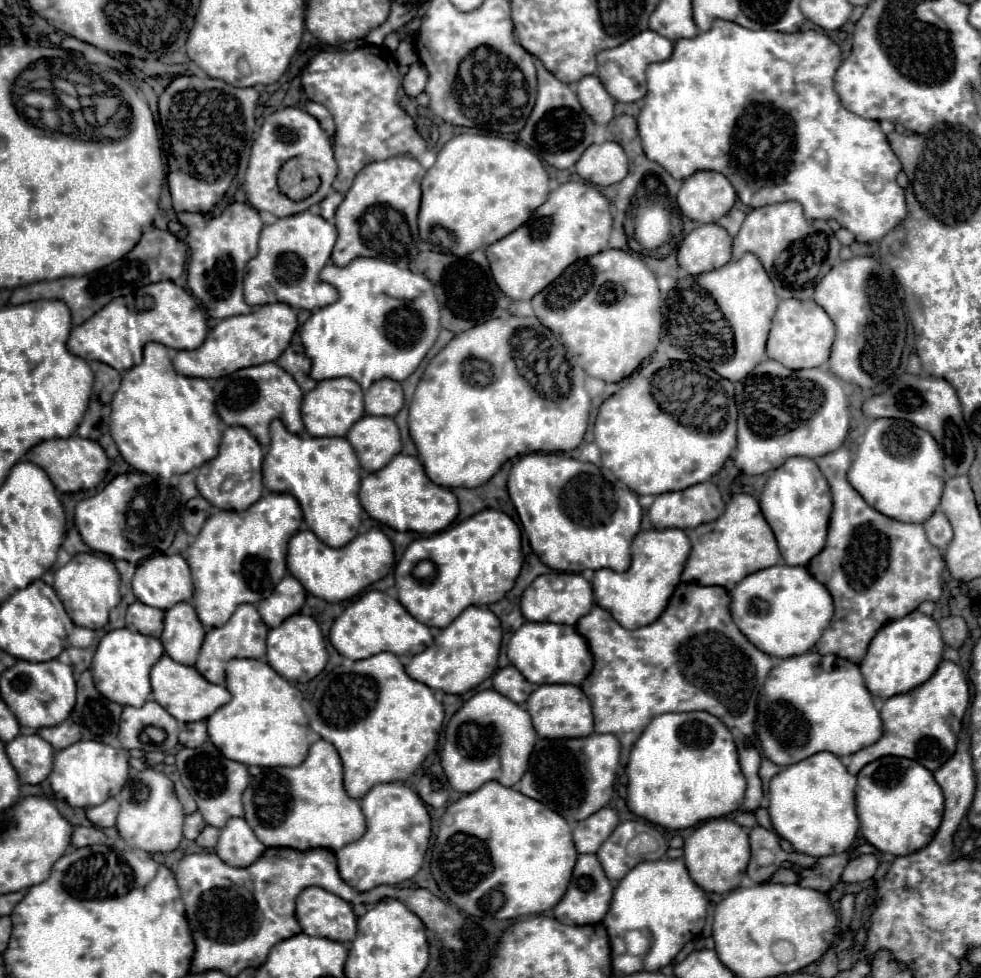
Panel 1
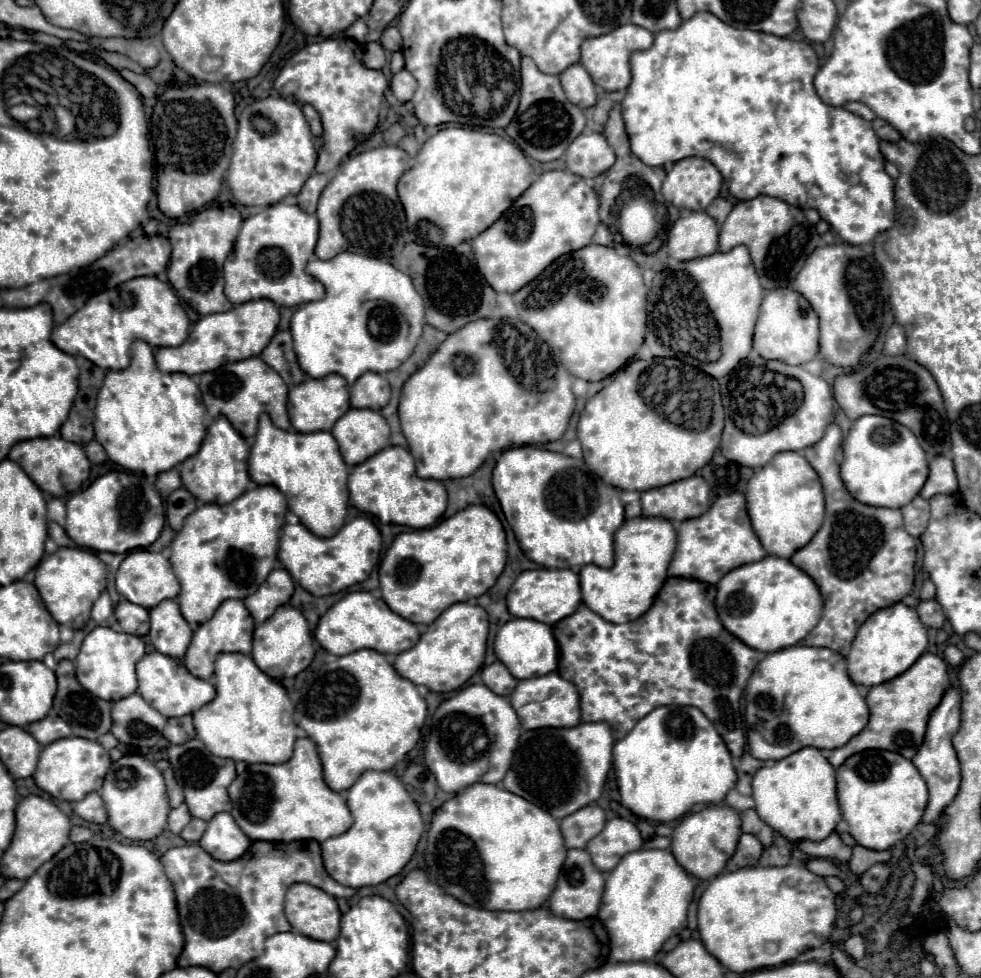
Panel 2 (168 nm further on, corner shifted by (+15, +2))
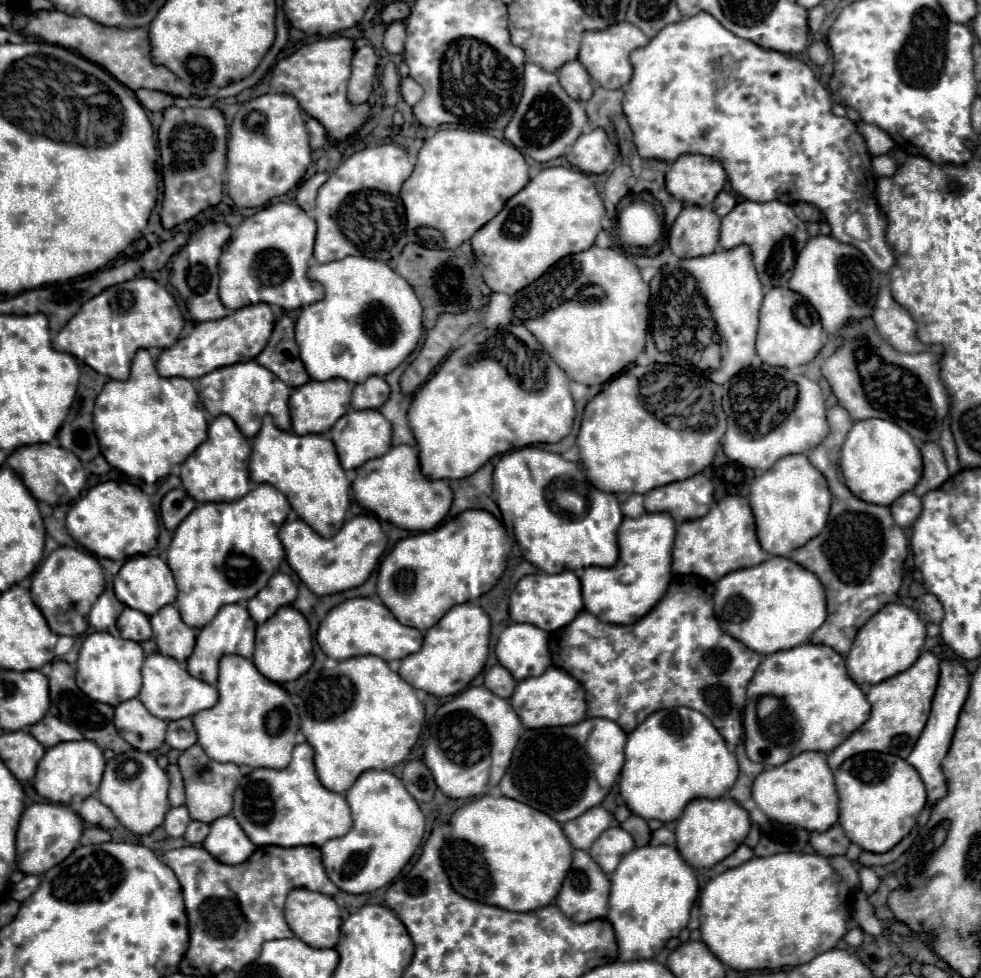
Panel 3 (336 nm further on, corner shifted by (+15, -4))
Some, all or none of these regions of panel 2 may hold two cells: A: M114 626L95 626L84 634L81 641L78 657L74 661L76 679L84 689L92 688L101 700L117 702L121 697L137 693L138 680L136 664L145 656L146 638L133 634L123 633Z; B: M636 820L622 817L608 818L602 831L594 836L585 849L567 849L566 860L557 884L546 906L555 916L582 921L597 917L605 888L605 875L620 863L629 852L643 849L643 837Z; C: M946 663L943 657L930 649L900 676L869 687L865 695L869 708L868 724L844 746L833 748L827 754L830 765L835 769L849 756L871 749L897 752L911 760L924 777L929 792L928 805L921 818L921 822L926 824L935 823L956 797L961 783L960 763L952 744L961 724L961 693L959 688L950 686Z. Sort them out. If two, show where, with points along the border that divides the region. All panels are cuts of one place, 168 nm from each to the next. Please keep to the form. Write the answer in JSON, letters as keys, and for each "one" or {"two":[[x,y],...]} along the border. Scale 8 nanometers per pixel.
{"A":"one","B":{"two":[[585,849],[591,861],[605,874]]},"C":{"two":[[949,685],[930,713],[923,740],[911,759]]}}

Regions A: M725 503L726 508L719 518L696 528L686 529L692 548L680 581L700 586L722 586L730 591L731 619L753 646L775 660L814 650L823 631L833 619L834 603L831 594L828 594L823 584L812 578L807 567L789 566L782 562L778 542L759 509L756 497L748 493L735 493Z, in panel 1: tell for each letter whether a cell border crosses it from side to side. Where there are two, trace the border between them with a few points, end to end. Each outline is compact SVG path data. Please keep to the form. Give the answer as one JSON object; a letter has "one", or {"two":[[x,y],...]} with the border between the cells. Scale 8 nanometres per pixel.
{"A":{"two":[[781,562],[749,573],[732,591]]}}

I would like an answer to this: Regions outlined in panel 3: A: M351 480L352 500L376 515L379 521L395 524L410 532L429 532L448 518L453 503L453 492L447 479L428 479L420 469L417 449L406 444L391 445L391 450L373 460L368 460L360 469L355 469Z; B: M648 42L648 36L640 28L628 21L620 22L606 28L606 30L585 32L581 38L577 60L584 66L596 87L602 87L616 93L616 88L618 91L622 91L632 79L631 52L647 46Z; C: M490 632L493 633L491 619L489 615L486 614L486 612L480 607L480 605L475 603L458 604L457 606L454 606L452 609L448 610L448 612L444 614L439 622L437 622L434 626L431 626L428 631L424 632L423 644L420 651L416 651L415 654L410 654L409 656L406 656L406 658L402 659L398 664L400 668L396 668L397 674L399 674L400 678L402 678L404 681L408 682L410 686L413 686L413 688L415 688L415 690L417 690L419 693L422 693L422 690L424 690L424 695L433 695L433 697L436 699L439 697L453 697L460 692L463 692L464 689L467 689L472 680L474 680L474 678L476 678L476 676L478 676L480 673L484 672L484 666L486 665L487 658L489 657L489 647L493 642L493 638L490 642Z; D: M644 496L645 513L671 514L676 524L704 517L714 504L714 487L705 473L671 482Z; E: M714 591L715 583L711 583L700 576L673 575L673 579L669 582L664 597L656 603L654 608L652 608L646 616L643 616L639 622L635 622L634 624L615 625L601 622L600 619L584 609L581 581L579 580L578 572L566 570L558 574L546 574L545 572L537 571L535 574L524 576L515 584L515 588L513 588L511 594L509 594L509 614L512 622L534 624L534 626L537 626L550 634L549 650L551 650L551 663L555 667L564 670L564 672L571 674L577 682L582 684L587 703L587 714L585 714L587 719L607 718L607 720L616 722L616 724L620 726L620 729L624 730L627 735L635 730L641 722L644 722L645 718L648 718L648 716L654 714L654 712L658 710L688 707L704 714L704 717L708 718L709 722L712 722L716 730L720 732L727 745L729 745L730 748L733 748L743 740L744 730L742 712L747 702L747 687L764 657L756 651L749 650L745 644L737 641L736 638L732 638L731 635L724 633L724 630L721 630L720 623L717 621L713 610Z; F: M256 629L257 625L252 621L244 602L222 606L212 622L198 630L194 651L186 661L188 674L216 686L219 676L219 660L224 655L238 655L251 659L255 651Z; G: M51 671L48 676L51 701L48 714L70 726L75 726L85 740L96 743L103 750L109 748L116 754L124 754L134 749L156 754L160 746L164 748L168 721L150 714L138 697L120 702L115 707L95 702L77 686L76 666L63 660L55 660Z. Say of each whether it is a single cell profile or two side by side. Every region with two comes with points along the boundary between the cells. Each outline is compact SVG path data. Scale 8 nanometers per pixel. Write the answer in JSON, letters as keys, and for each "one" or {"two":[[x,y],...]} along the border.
{"A":"one","B":"one","C":"one","D":"one","E":{"two":[[583,609],[568,623],[550,634]]},"F":"one","G":{"two":[[115,707],[112,718],[114,726],[119,734],[135,748]]}}

